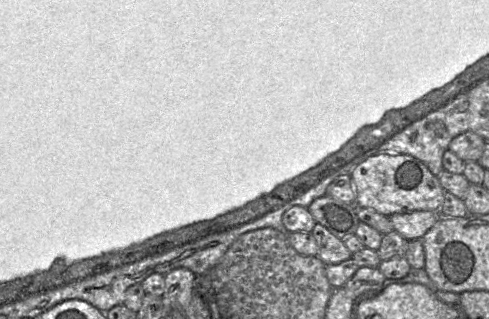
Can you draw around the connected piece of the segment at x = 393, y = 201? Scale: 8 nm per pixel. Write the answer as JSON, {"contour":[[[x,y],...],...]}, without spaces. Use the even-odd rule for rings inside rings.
{"contour":[[[378,154],[360,163],[351,174],[356,204],[390,217],[414,211],[439,212],[444,189],[425,164],[407,154]]]}

